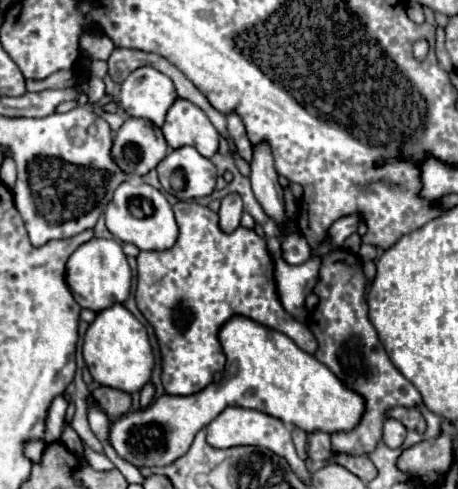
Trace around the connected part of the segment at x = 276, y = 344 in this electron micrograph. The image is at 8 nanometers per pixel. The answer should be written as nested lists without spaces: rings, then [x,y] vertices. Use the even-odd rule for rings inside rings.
[[[234,316],[220,330],[220,344],[228,360],[218,384],[210,384],[192,396],[162,394],[148,408],[128,412],[110,422],[108,442],[120,458],[136,468],[168,466],[188,452],[196,432],[210,424],[226,406],[260,410],[288,426],[294,424],[306,434],[350,432],[360,424],[364,398],[344,386],[322,362],[300,350],[286,334]]]

